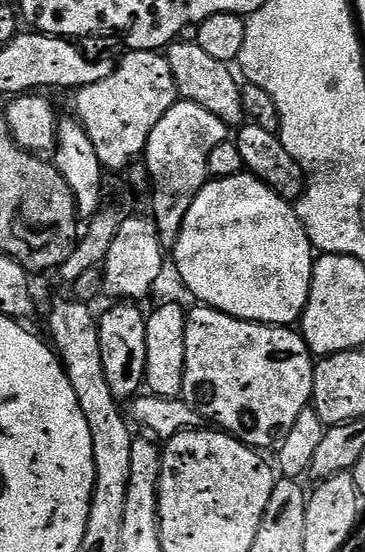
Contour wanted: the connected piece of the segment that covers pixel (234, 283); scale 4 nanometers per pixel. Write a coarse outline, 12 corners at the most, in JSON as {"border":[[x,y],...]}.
{"border":[[251,174],[209,179],[176,239],[201,305],[292,326],[314,249]]}

